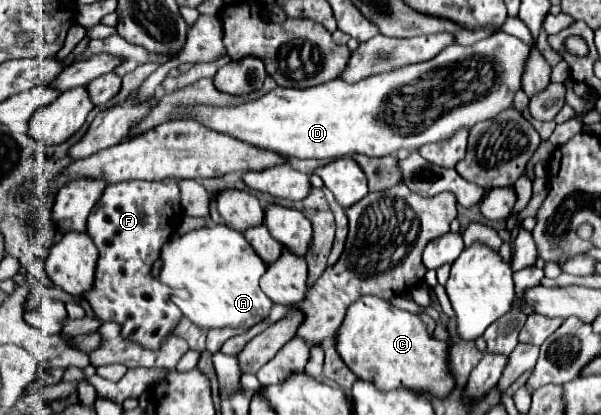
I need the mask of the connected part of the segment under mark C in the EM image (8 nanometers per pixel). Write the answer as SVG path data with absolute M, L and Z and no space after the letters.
M362 296L348 310L342 326L338 328L336 350L346 366L364 380L372 380L380 390L394 390L400 386L412 388L416 392L430 392L434 396L448 396L454 388L454 376L448 370L448 346L442 340L434 340L420 316L396 308L390 300L378 296Z

